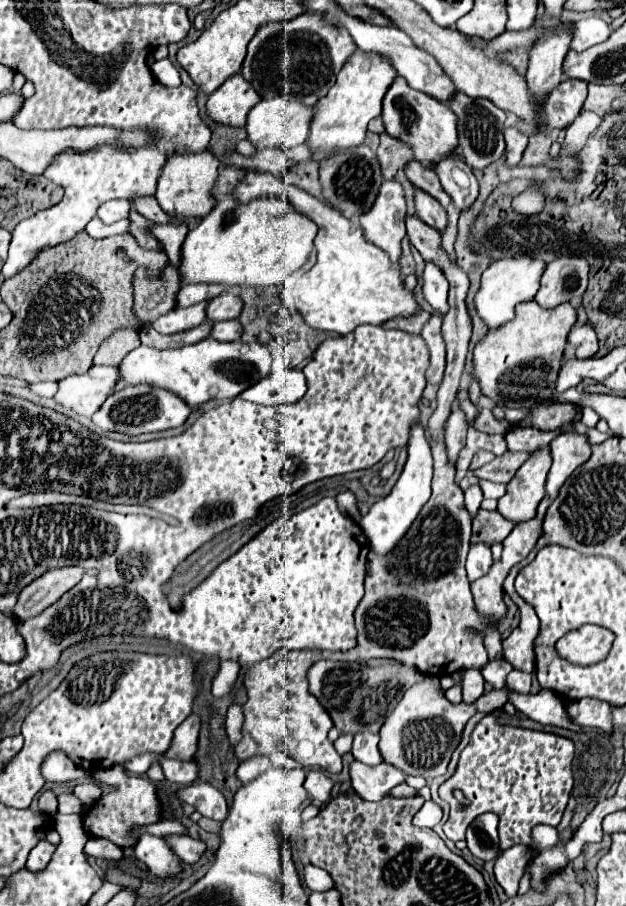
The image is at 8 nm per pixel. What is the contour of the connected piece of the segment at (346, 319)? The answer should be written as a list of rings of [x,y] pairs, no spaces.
[[[243,170],[243,180],[239,180],[235,186],[233,198],[239,204],[249,204],[251,200],[269,196],[287,196],[293,208],[311,218],[319,228],[315,236],[317,264],[307,274],[303,274],[295,286],[297,308],[301,314],[305,312],[303,316],[309,326],[343,336],[361,324],[379,326],[389,318],[417,312],[419,306],[413,298],[413,292],[405,290],[399,266],[391,264],[383,250],[365,240],[363,228],[357,222],[347,220],[339,210],[323,204],[319,198],[307,194],[299,186],[287,184],[281,176],[261,170]]]

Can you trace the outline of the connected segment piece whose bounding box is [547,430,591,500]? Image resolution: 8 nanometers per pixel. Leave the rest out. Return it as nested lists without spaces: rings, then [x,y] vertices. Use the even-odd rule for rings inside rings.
[[[583,430],[563,432],[559,434],[551,444],[551,470],[547,474],[547,496],[555,500],[555,494],[559,494],[559,488],[565,484],[567,476],[581,464],[585,464],[591,456],[591,444],[587,442],[587,436]]]

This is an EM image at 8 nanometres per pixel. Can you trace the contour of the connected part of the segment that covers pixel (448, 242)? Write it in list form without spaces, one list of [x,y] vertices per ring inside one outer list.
[[[449,205],[447,208],[448,213],[448,225],[442,234],[442,248],[449,255],[451,260],[456,260],[454,243],[458,235],[457,223],[459,214]]]

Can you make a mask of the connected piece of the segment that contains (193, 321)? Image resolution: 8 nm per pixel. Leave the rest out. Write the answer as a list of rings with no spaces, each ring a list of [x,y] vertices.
[[[207,302],[195,304],[191,308],[171,310],[169,314],[157,318],[153,328],[159,334],[177,334],[177,332],[185,332],[185,330],[191,330],[191,328],[197,328],[199,324],[205,322],[205,306],[207,306]]]

